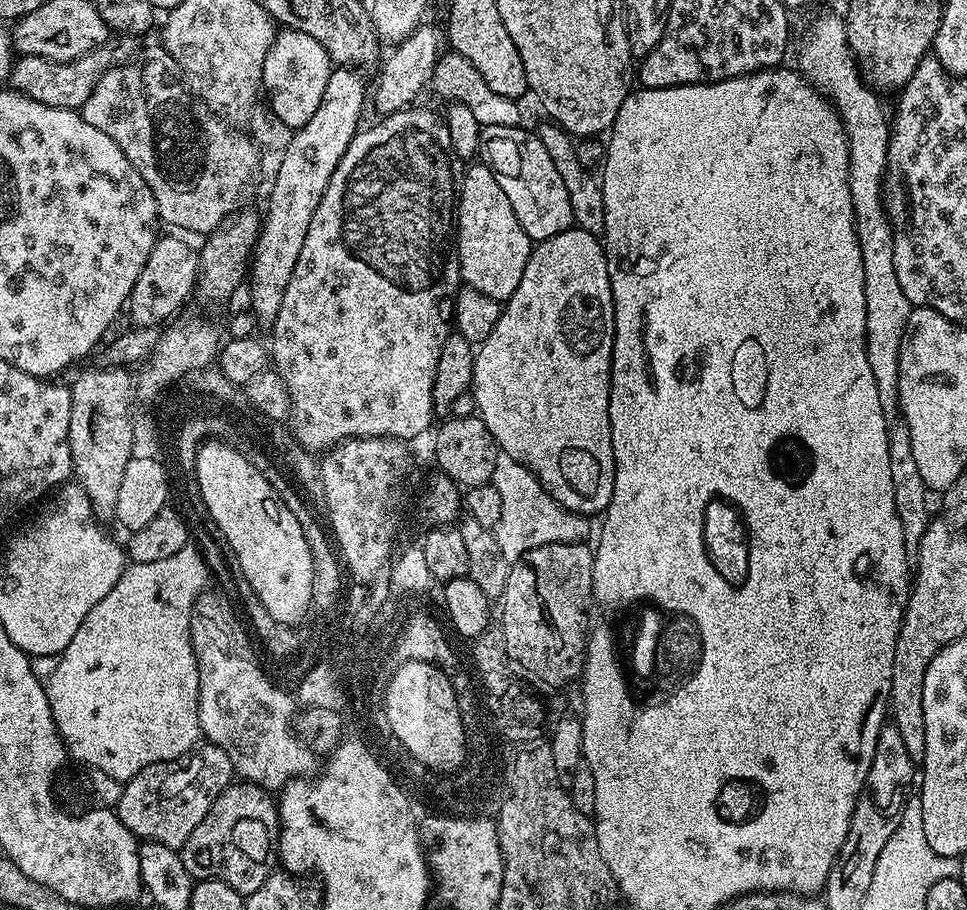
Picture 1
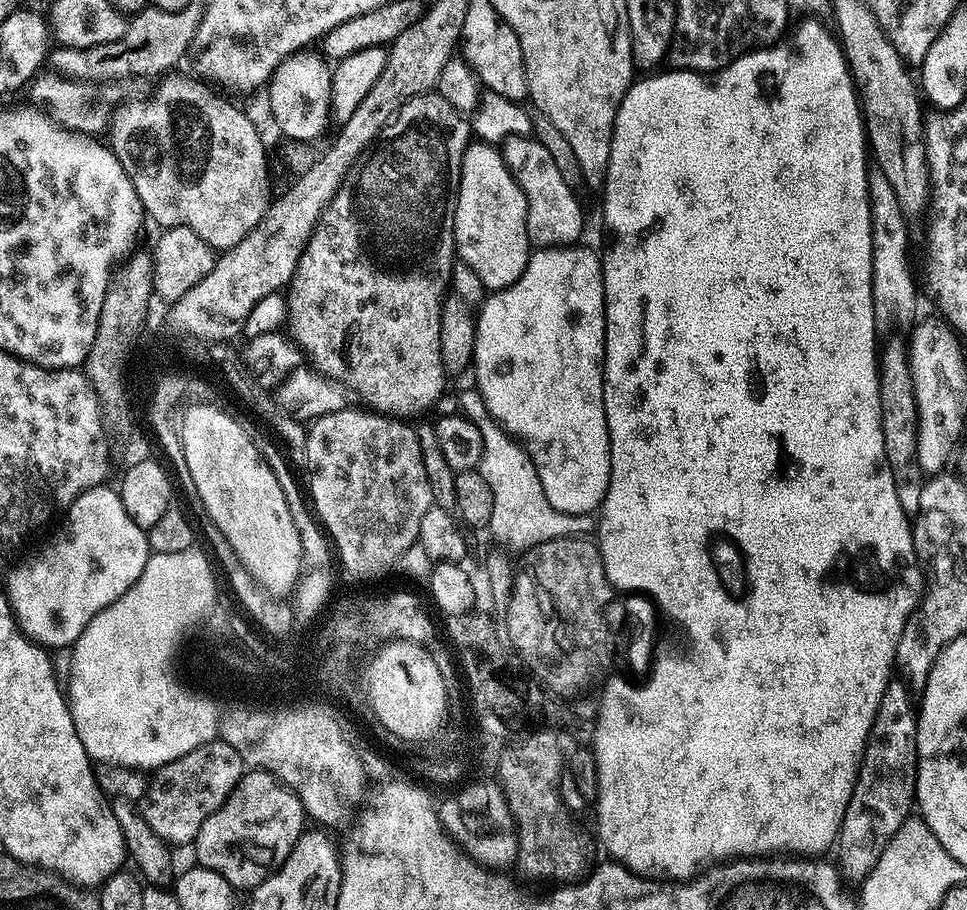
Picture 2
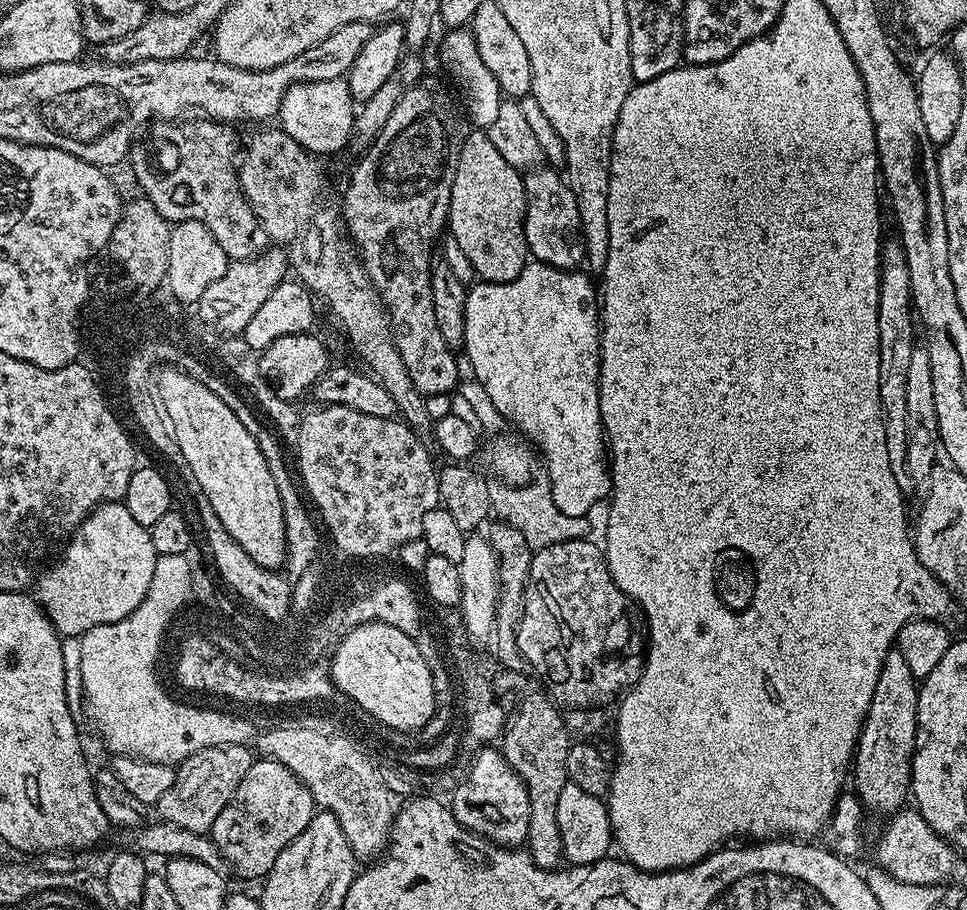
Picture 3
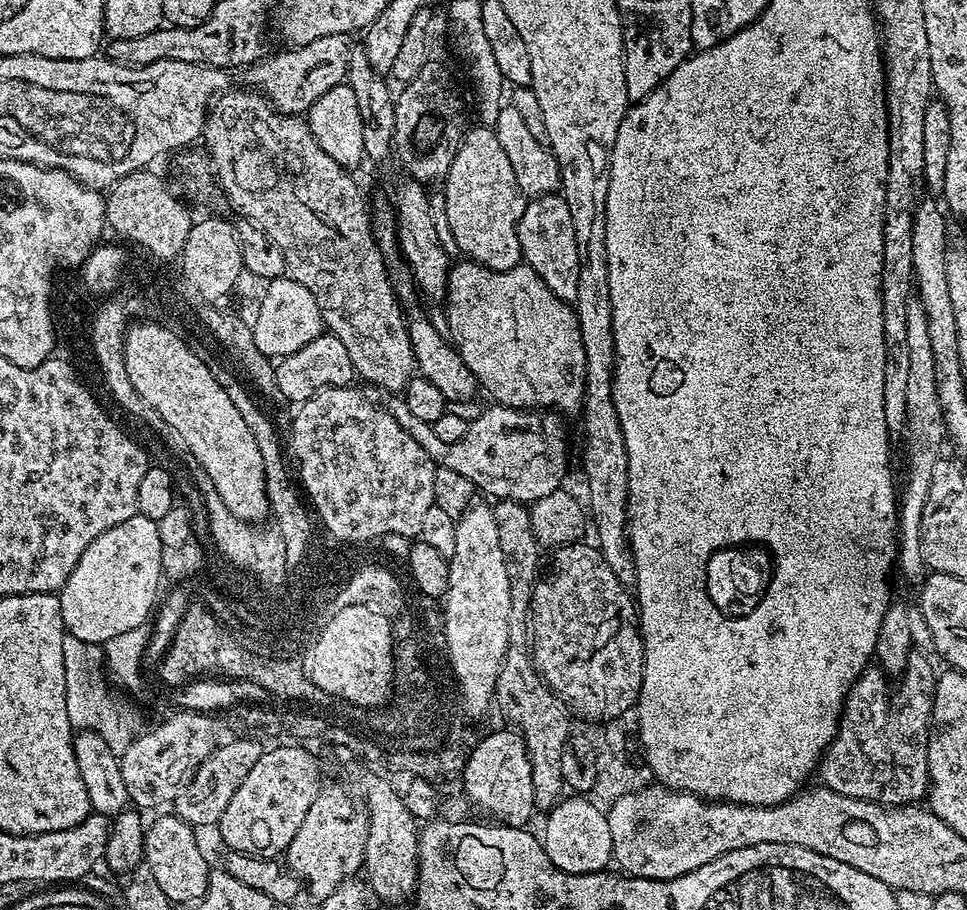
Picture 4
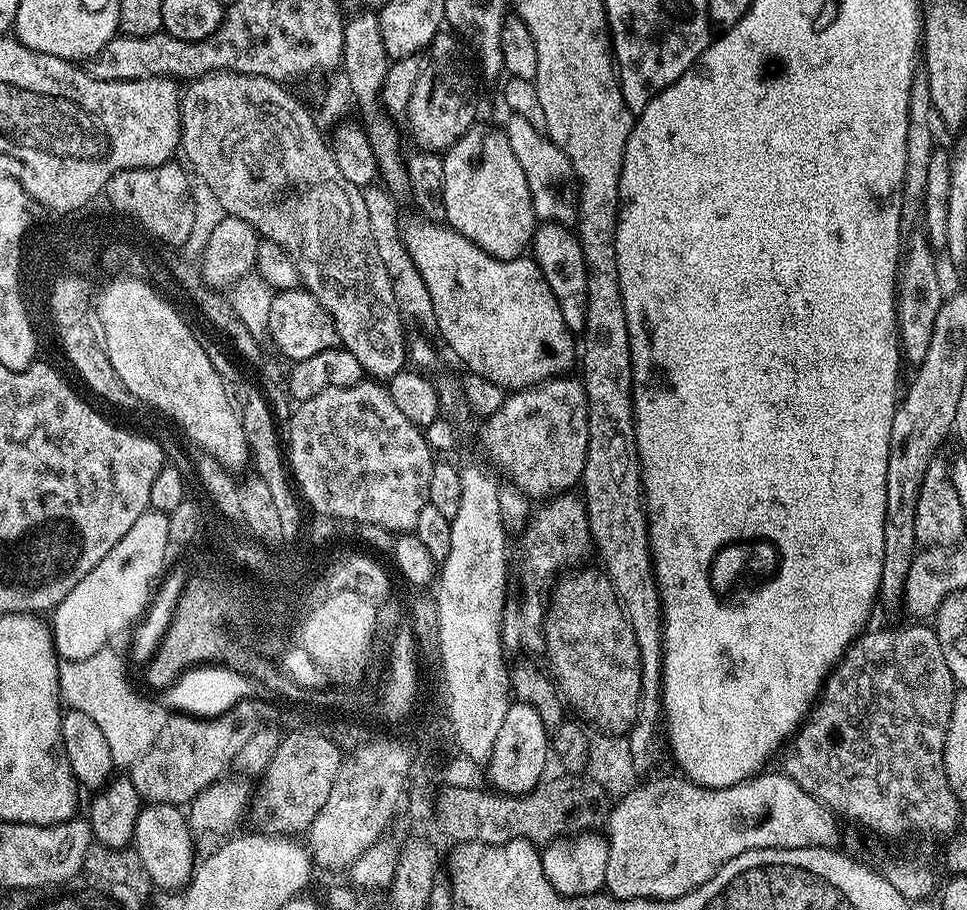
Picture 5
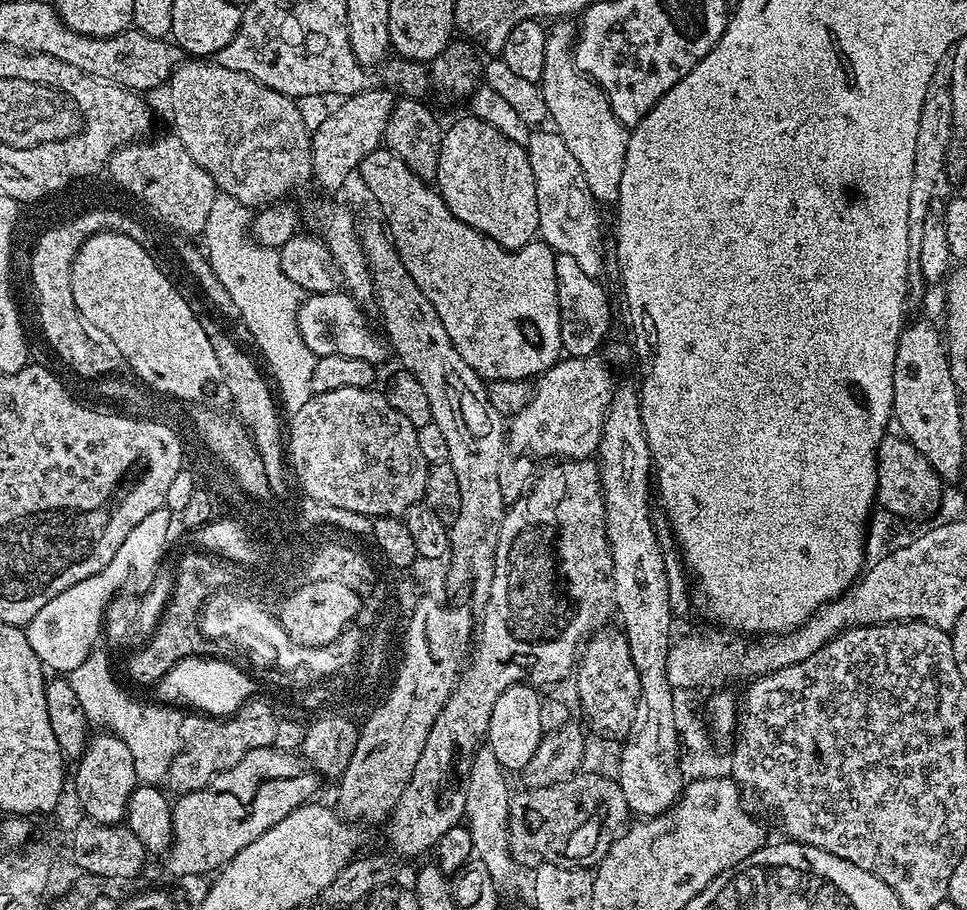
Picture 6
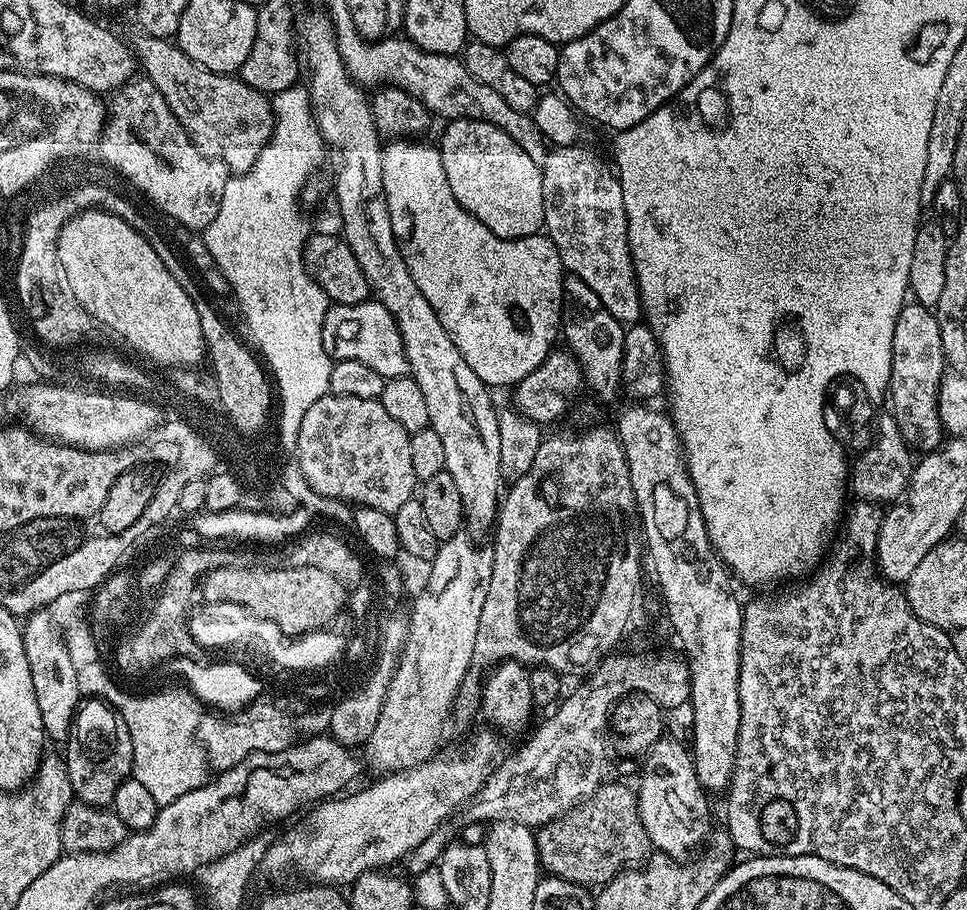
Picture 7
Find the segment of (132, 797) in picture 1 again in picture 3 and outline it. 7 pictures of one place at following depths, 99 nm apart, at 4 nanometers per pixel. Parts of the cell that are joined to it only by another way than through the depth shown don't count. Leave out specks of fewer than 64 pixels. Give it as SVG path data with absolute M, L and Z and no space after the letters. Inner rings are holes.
M236 743L210 746L188 756L177 765L171 786L162 794L156 805L159 819L195 833L209 833L226 802L233 797L238 783L246 776L246 771L250 770L253 759L253 751L247 745Z

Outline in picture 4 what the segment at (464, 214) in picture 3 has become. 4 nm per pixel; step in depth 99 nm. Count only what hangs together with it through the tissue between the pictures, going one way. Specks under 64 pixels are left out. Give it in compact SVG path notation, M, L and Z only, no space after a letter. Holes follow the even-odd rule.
M488 126L475 127L469 127L465 131L462 142L458 146L458 154L454 154L454 162L442 181L446 213L455 241L467 259L495 272L498 270L509 272L522 260L516 227L524 213L526 198L518 190L514 166L510 166L510 158L506 158L506 150L502 150L502 142L498 142L495 131Z

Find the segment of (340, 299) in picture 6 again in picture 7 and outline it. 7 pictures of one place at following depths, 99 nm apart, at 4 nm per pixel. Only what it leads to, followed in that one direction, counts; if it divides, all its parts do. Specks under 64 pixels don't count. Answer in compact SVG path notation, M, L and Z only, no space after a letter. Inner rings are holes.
M375 298L357 304L332 304L322 326L322 342L326 346L326 354L333 361L363 362L370 366L370 370L382 374L385 381L409 375L406 346L402 346L398 322L394 322L390 310Z

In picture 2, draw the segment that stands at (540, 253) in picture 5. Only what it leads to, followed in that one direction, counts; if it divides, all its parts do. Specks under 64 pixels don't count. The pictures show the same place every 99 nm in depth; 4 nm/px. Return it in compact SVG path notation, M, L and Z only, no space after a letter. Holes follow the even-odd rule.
M509 136L503 141L502 151L513 172L516 183L528 203L528 239L537 249L572 246L584 232L584 212L575 196L573 185L562 178L550 150L532 136Z

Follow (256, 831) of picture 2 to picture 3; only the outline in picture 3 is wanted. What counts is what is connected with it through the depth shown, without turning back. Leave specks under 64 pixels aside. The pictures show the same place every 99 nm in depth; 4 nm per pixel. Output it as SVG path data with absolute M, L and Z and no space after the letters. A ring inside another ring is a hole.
M256 758L233 797L214 820L210 835L229 869L233 868L240 876L264 878L271 872L278 854L306 830L313 815L311 792L303 782L282 762Z

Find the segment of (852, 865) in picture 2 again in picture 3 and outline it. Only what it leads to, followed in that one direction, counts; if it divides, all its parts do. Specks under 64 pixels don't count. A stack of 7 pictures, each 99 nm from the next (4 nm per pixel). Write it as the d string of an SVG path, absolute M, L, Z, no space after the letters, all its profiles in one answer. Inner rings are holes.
M891 651L884 655L883 662L875 669L872 682L874 698L870 698L870 710L860 731L859 742L853 755L852 779L854 778L854 792L867 811L886 814L898 812L904 805L911 789L912 758L916 751L916 732L918 714L918 681L914 674L910 674L910 666L906 658L898 651Z

